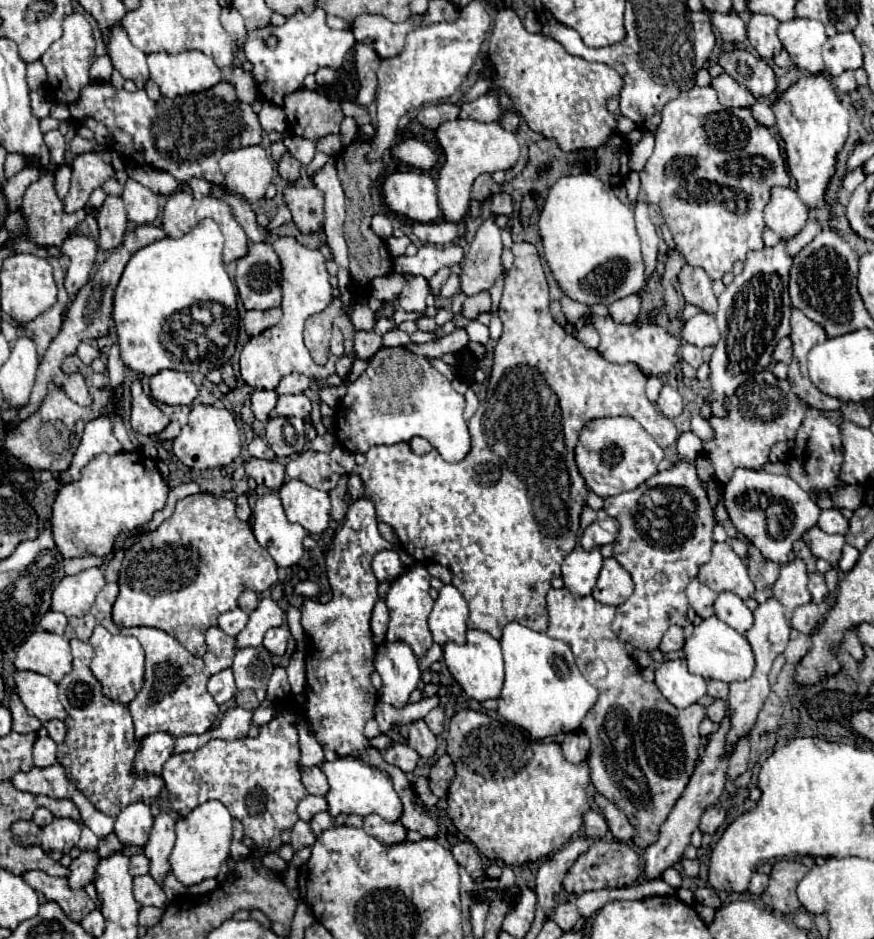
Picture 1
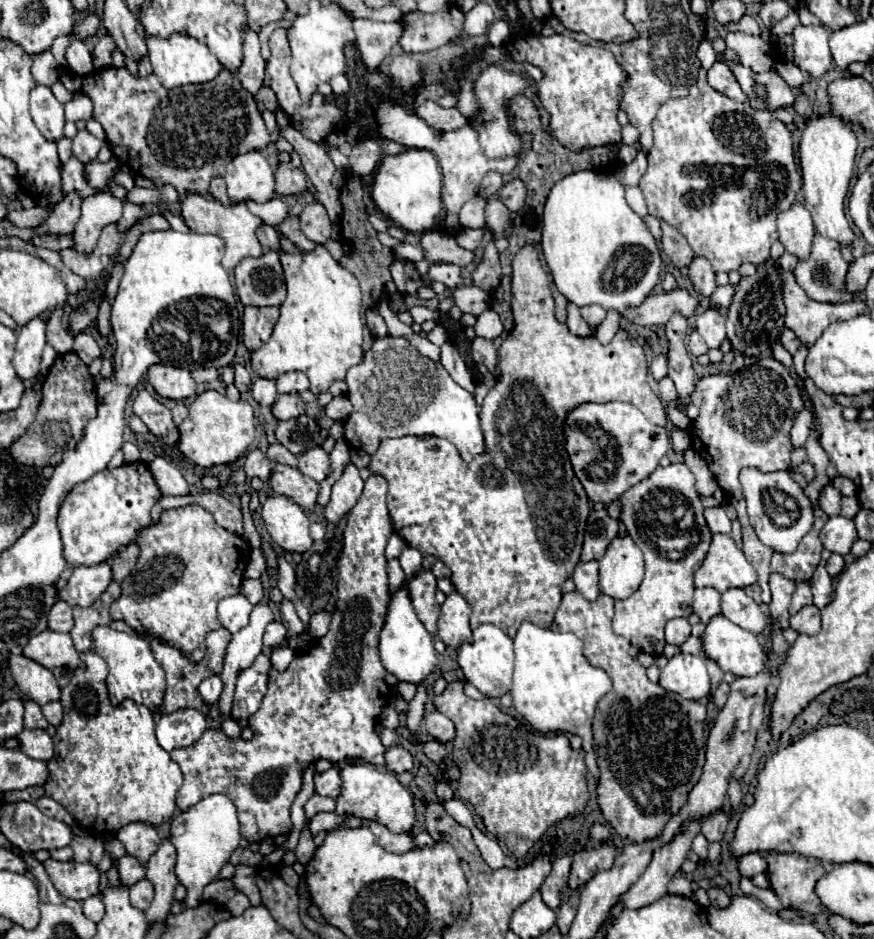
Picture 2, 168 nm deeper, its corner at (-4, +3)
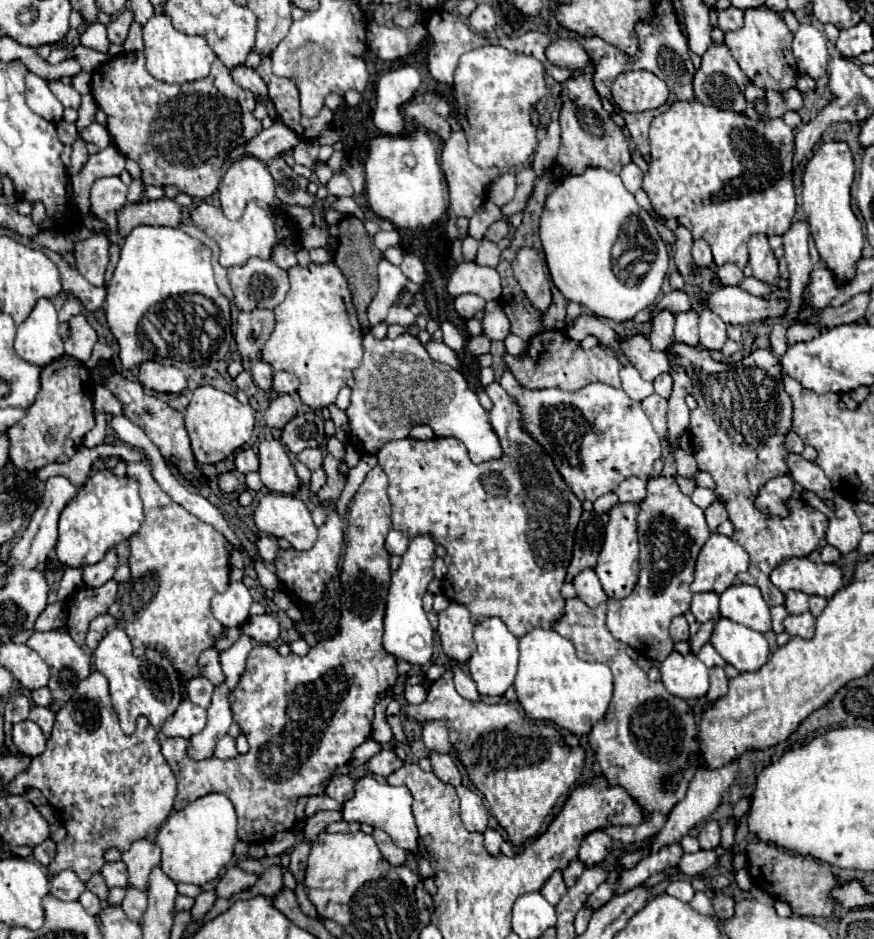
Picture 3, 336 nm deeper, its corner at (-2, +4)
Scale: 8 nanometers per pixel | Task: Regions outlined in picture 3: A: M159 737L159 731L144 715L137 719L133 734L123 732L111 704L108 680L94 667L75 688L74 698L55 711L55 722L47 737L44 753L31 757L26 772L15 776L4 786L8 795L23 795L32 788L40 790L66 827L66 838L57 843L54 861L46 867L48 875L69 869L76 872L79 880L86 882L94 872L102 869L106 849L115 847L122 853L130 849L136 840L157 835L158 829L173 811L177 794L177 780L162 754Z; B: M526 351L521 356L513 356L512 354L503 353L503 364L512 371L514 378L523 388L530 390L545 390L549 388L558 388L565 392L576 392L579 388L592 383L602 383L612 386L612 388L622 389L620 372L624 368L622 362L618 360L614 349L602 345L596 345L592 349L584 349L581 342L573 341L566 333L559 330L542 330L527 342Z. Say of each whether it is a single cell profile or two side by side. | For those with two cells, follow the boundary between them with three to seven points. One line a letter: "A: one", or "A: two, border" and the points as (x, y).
A: one
B: one

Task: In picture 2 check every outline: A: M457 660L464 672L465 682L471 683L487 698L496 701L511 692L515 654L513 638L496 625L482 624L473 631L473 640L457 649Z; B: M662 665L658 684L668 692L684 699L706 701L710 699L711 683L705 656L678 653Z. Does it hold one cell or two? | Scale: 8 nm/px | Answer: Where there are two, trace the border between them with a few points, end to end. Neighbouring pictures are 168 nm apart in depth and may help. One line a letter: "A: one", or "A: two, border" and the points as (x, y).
A: one
B: one

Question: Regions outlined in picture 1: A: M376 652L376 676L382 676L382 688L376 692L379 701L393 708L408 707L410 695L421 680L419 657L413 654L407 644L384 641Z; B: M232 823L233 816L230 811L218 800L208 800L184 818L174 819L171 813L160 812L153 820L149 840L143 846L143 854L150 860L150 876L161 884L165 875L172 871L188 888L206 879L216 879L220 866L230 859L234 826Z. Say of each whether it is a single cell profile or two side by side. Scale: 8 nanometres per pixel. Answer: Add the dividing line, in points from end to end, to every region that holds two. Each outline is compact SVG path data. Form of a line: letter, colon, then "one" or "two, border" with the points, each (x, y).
A: one
B: two, border (177, 819), (174, 827), (174, 845), (168, 857), (171, 870)

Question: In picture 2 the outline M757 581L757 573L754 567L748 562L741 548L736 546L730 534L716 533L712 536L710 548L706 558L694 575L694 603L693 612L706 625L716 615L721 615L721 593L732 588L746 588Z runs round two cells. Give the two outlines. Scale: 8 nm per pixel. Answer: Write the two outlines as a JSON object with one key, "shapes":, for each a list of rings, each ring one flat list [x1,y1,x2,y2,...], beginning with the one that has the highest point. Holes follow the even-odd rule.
{"shapes":[[[730,534,712,536,706,558,694,575,695,588,713,587,724,593,732,588,746,588,757,581,757,573]],[[713,587,695,588,693,612,706,625,716,615,721,615,721,594]]]}

